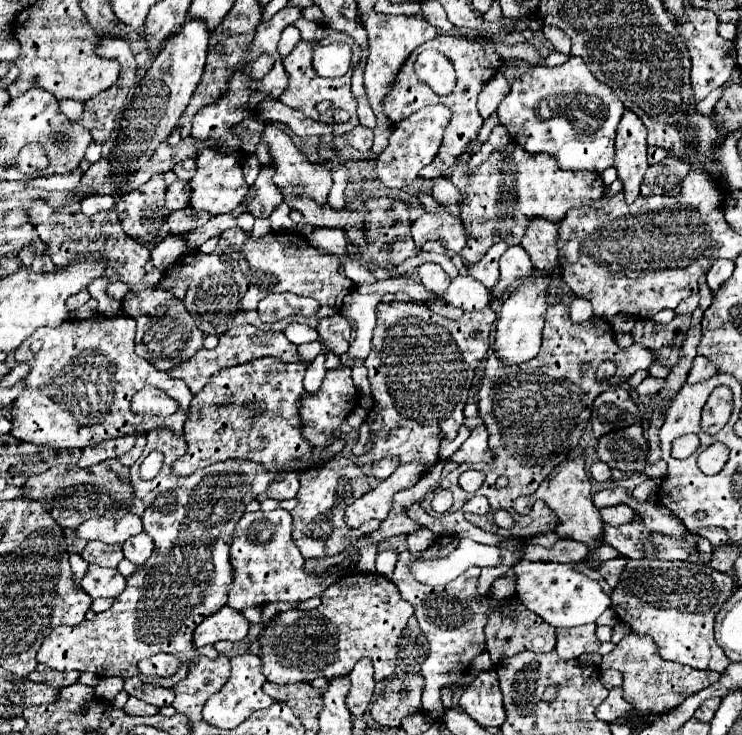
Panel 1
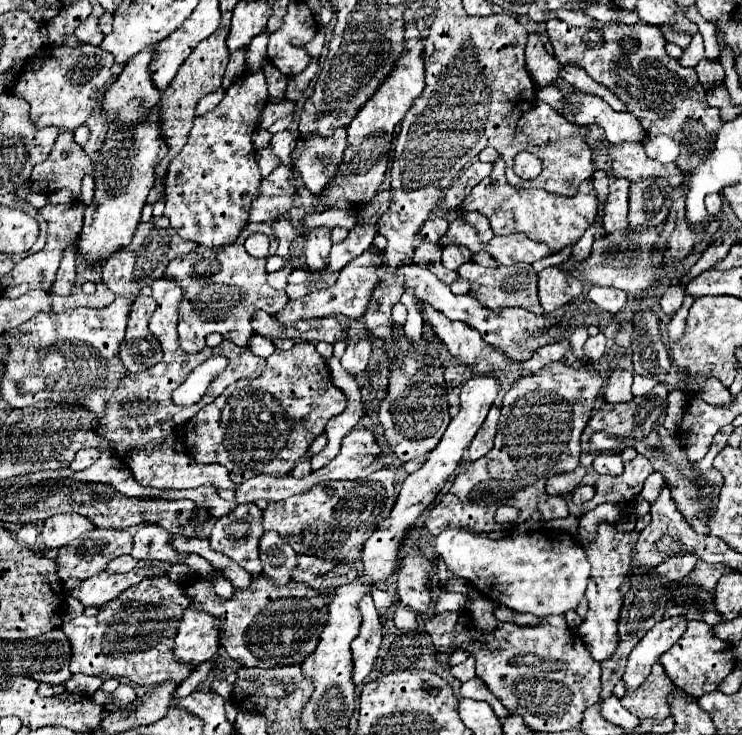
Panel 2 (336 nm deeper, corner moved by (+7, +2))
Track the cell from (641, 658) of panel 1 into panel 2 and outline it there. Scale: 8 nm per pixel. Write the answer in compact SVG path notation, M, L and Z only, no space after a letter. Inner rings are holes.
M655 662L647 682L631 692L631 696L623 696L621 704L637 718L667 718L671 714L671 706L667 704L667 696L675 690L675 684L665 674L663 664Z

